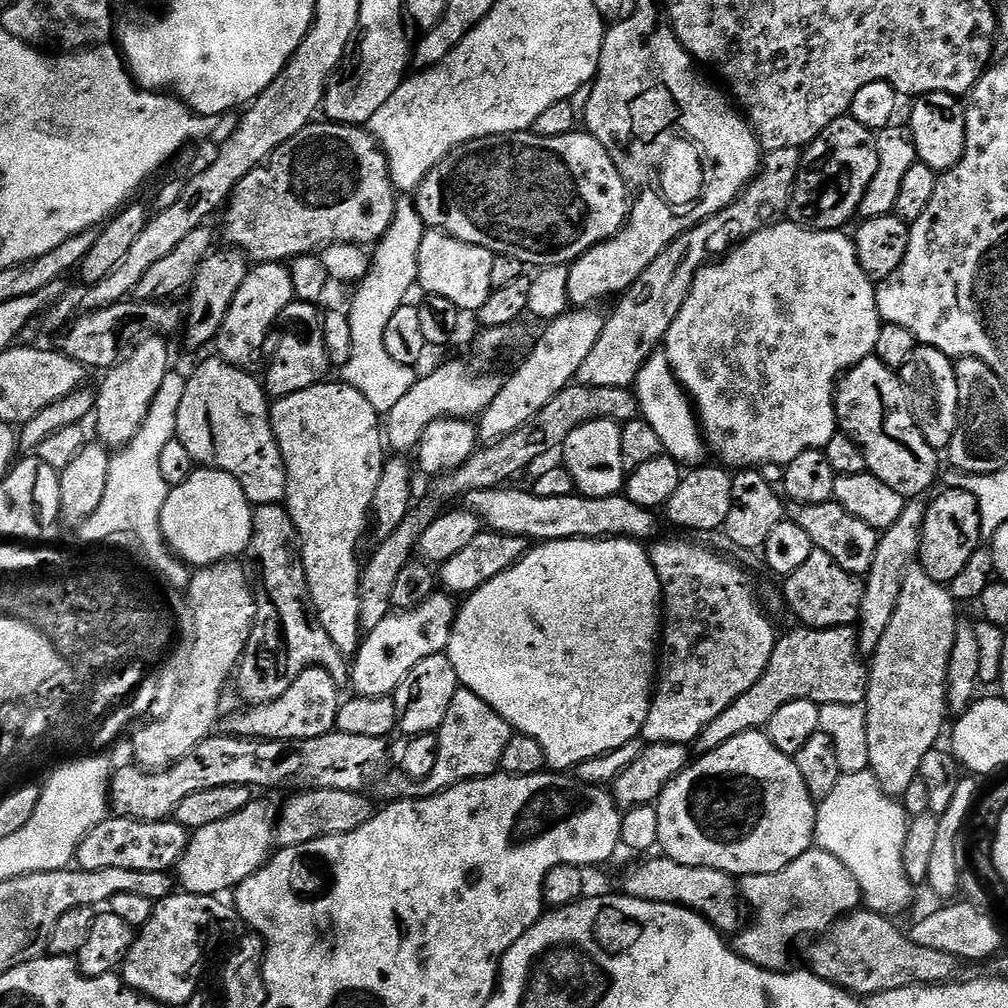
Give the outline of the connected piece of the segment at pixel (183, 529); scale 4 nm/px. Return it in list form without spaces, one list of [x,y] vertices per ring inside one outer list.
[[[201,467],[199,470],[192,473],[190,478],[186,478],[186,482],[182,482],[182,486],[171,489],[166,498],[166,506],[162,506],[161,514],[161,530],[164,531],[164,542],[169,549],[176,554],[189,566],[196,568],[206,568],[209,564],[223,564],[231,561],[233,558],[240,558],[247,553],[250,542],[252,541],[252,513],[254,511],[253,505],[249,504],[246,494],[242,490],[240,481],[234,479],[230,474],[219,472],[217,468]]]

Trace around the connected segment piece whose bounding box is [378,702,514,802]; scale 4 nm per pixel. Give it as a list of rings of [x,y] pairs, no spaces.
[[[457,702],[450,706],[443,729],[439,733],[438,762],[434,766],[434,774],[417,782],[399,770],[389,771],[378,785],[378,792],[385,796],[383,798],[385,801],[434,796],[464,780],[473,780],[479,776],[494,776],[501,771],[502,754],[506,751],[514,729],[508,725],[506,718],[502,718],[502,714],[498,714],[498,710],[494,710],[489,704],[471,703]]]

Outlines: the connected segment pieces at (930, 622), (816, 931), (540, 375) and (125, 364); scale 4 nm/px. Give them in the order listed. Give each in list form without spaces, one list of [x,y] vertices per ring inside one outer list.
[[[919,566],[909,568],[902,582],[902,594],[898,596],[898,610],[894,612],[894,618],[890,618],[890,626],[886,629],[886,634],[882,634],[882,642],[878,642],[878,650],[870,658],[868,698],[864,708],[864,713],[866,714],[866,735],[870,745],[870,762],[868,766],[874,774],[874,778],[878,778],[878,786],[882,786],[882,790],[886,790],[888,796],[902,798],[906,794],[906,789],[909,788],[910,782],[914,782],[914,778],[920,775],[922,758],[926,758],[926,754],[930,754],[930,750],[941,743],[940,735],[943,732],[945,735],[946,724],[944,728],[944,719],[950,716],[947,700],[947,676],[951,651],[955,642],[956,622],[958,619],[956,608],[958,608],[958,601],[954,599],[951,591],[945,585],[934,582],[934,578],[930,578],[930,574],[926,574],[924,568]]]
[[[818,846],[809,848],[806,854],[794,858],[790,866],[778,870],[774,874],[758,874],[757,876],[745,876],[739,881],[740,895],[744,897],[744,903],[756,915],[756,921],[749,923],[744,931],[735,937],[734,947],[742,958],[746,958],[754,966],[765,968],[768,972],[779,972],[787,969],[788,955],[792,952],[792,943],[803,936],[816,938],[829,926],[836,923],[842,916],[855,912],[861,907],[862,897],[858,882],[854,882],[854,874],[834,858],[826,850]]]
[[[568,310],[545,327],[548,329],[541,334],[540,341],[537,342],[532,353],[509,380],[505,379],[501,383],[494,402],[490,402],[488,409],[479,417],[478,436],[485,445],[497,444],[502,438],[514,434],[524,424],[533,420],[563,388],[569,387],[576,380],[578,370],[582,370],[582,362],[586,362],[590,350],[594,350],[594,342],[598,342],[598,334],[602,334],[604,329],[605,313],[596,311],[600,310]]]
[[[144,338],[129,356],[127,353],[120,363],[103,373],[104,381],[100,388],[95,389],[94,421],[96,432],[100,435],[97,436],[99,443],[105,448],[122,449],[134,438],[134,434],[138,434],[138,430],[142,430],[142,422],[146,422],[154,398],[170,370],[168,344],[169,341],[164,338]]]

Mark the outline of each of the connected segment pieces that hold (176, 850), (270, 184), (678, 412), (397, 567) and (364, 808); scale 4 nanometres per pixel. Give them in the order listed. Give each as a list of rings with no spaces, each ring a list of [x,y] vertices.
[[[110,816],[84,837],[77,850],[76,862],[79,869],[86,870],[169,871],[184,856],[189,839],[189,829],[170,818],[162,821],[139,821]]]
[[[313,122],[308,127],[302,129],[294,138],[287,140],[281,148],[272,153],[266,166],[261,166],[250,170],[236,187],[232,189],[231,197],[226,205],[224,216],[224,240],[229,249],[239,250],[248,257],[249,261],[256,264],[278,264],[281,262],[291,262],[296,256],[310,256],[319,253],[332,244],[359,244],[361,246],[375,246],[380,243],[381,238],[390,230],[394,222],[394,210],[398,193],[392,184],[390,176],[390,166],[386,154],[380,149],[372,133],[360,126],[350,124],[337,124],[335,122]]]
[[[664,354],[651,356],[642,366],[634,385],[636,400],[640,403],[640,416],[662,438],[662,446],[665,453],[682,466],[696,466],[701,463],[706,452],[706,436],[702,431],[702,425],[696,415],[688,393],[680,383],[676,381],[676,375],[672,373],[672,367],[668,365],[668,357]]]
[[[417,503],[410,508],[405,520],[390,538],[386,538],[383,542],[375,545],[377,548],[376,553],[372,556],[372,561],[369,564],[367,561],[363,565],[360,575],[358,612],[360,614],[360,627],[365,633],[374,630],[382,622],[382,618],[392,615],[394,611],[392,599],[394,598],[394,586],[398,582],[398,574],[402,574],[402,566],[406,566],[413,560],[414,553],[419,549],[422,534],[426,534],[426,530],[438,515],[438,509],[434,505],[419,504]]]
[[[314,788],[311,790],[300,790],[285,802],[284,808],[279,809],[274,821],[274,840],[280,848],[293,848],[306,842],[314,842],[323,836],[337,836],[338,834],[350,834],[352,830],[358,830],[374,815],[374,807],[367,799],[367,795],[359,792],[347,792],[346,790],[330,790],[329,788]]]

